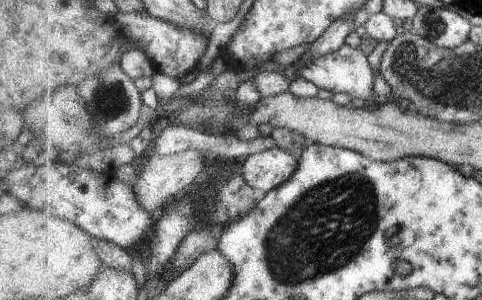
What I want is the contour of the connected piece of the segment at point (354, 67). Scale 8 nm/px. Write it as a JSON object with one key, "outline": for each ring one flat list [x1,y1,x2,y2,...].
{"outline":[[346,44,338,51,322,56,320,60,310,60,302,68,302,77,314,83,319,89,332,91,333,93,346,93,371,103,375,100,374,82,376,82,376,71,372,68,366,52,361,48,354,48]]}

